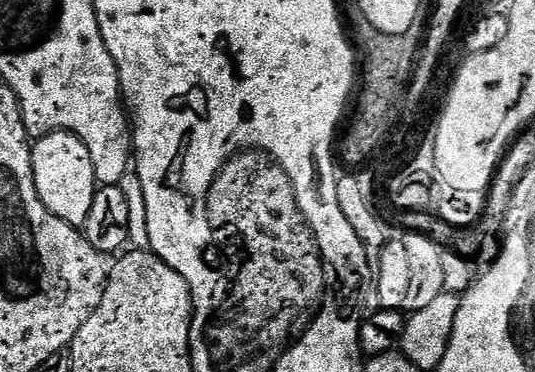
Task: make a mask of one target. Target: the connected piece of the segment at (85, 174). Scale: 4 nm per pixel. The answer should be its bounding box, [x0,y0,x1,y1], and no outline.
[32,133,98,227]

